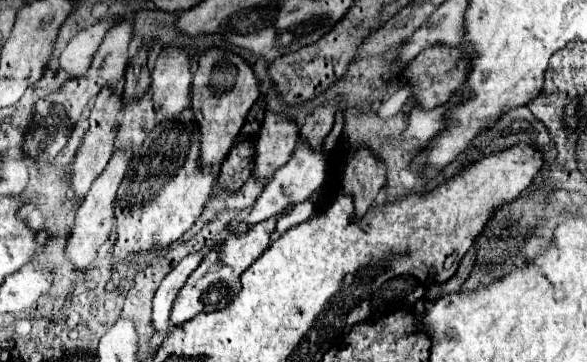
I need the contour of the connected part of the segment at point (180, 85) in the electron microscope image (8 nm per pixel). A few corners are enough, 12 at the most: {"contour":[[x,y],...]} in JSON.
{"contour":[[167,48],[151,74],[153,108],[171,120],[189,106],[185,50]]}

